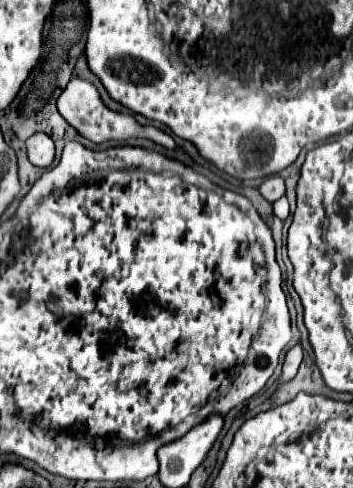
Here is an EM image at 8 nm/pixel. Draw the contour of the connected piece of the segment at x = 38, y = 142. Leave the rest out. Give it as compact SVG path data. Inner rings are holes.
M38 132L26 140L28 146L28 158L38 168L48 168L54 162L54 142L50 136Z

